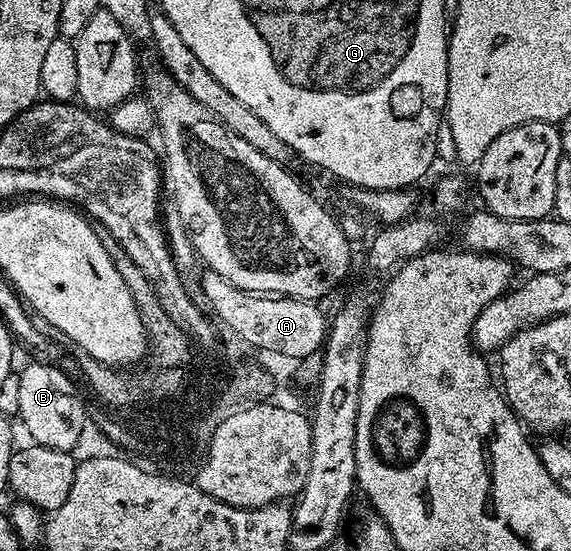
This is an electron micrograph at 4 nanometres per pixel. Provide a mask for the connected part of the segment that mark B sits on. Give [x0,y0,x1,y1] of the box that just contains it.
[17,361,87,451]

